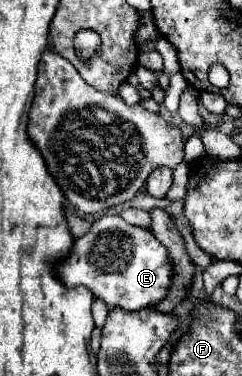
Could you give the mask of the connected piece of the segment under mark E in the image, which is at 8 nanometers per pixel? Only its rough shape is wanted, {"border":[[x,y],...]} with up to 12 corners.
{"border":[[104,215],[58,267],[108,309],[158,303],[172,277],[164,245]]}

